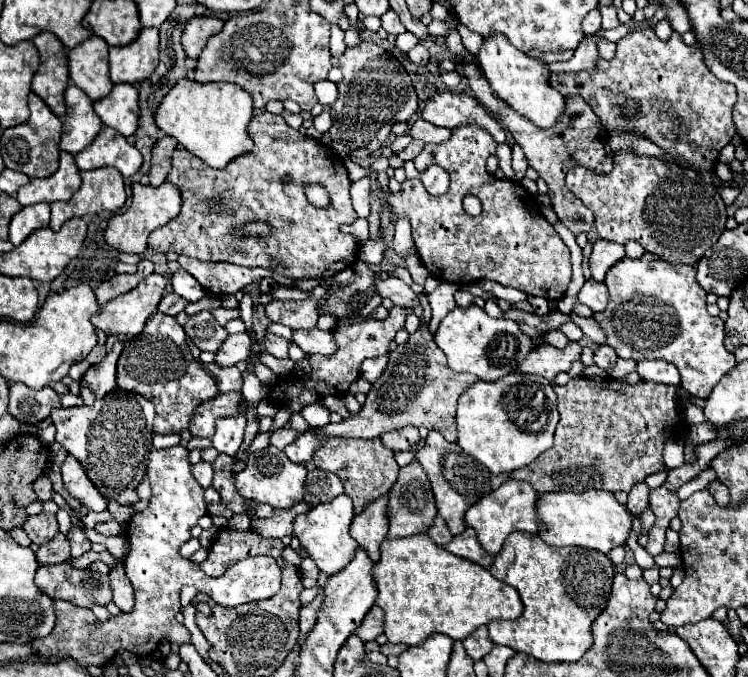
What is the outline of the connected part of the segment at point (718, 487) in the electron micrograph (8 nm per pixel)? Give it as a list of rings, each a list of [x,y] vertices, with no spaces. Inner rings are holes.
[[[713,481],[713,483],[709,483],[707,491],[713,495],[713,499],[717,501],[717,505],[725,507],[725,505],[729,503],[729,489],[727,489],[721,481]]]

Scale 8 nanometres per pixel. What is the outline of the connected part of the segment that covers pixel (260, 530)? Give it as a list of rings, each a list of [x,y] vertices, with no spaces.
[[[303,501],[293,505],[291,509],[285,509],[285,511],[279,511],[279,509],[273,509],[271,517],[265,517],[265,519],[259,519],[255,513],[251,513],[247,507],[245,507],[245,513],[251,517],[251,531],[265,537],[265,539],[281,539],[285,535],[291,535],[291,527],[293,527],[293,519],[299,515],[299,513],[307,513],[311,507],[305,505]]]

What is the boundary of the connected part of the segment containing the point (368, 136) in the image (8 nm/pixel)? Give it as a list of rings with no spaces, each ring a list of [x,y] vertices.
[[[361,41],[357,47],[347,49],[339,63],[343,81],[337,85],[339,97],[331,105],[331,147],[339,155],[363,159],[383,147],[393,123],[409,121],[417,113],[417,93],[403,65],[381,45]]]

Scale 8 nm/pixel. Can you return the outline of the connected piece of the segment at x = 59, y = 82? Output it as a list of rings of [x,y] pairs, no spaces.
[[[39,33],[33,37],[33,45],[39,51],[39,69],[33,77],[31,91],[37,93],[45,105],[57,115],[65,115],[65,101],[63,91],[69,83],[67,75],[67,51],[61,41],[53,33]]]

